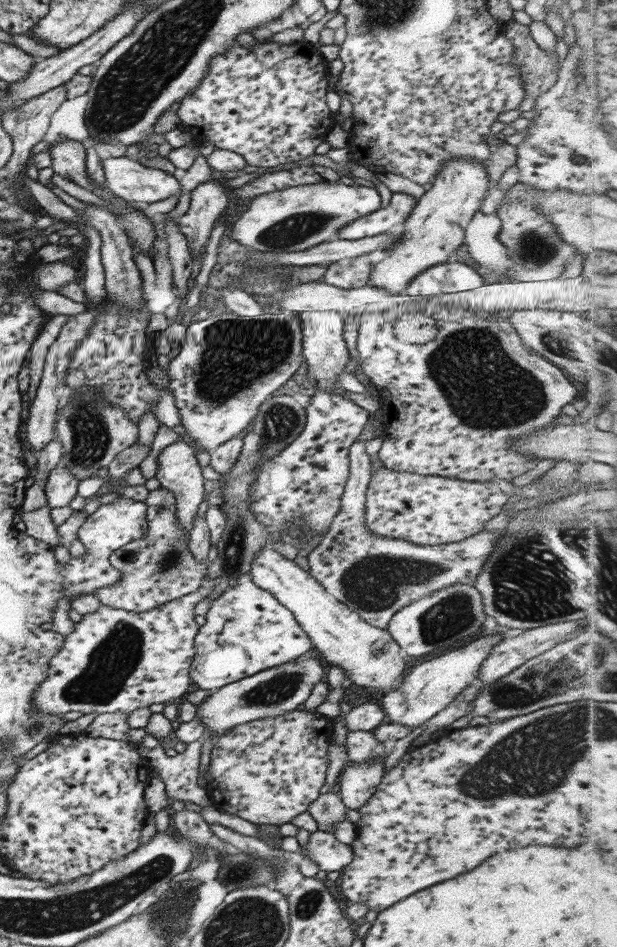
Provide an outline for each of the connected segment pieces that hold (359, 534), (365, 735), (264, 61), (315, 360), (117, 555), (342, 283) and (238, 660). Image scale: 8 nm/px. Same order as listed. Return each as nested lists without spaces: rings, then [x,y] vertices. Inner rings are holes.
[[[355,440],[348,450],[348,478],[344,492],[339,499],[339,511],[329,524],[329,529],[321,538],[321,542],[307,554],[309,574],[322,584],[322,587],[341,604],[355,612],[366,624],[386,630],[389,620],[394,613],[407,606],[411,601],[419,600],[427,593],[439,590],[450,584],[473,584],[473,580],[480,568],[493,552],[497,540],[501,538],[503,530],[481,531],[468,536],[464,540],[432,546],[411,544],[407,540],[395,540],[385,536],[374,535],[365,528],[365,490],[370,480],[371,456],[365,453],[364,440]]]
[[[347,731],[345,745],[348,764],[384,760],[389,750],[381,748],[379,741],[372,735],[372,731]]]
[[[235,41],[231,48],[216,55],[209,62],[207,76],[203,76],[199,85],[183,96],[175,109],[175,117],[179,118],[178,128],[189,134],[191,145],[198,147],[209,141],[215,149],[236,152],[246,165],[270,168],[307,158],[324,142],[335,120],[325,103],[330,77],[328,62],[315,46],[304,41],[292,44],[256,41],[247,50]]]
[[[307,311],[298,312],[302,334],[301,359],[308,364],[307,374],[312,378],[318,389],[341,392],[335,389],[338,386],[335,376],[340,372],[345,372],[345,363],[348,360],[347,348],[341,334],[343,332],[343,318],[339,314],[327,316],[327,312]],[[334,388],[334,389],[333,389]]]
[[[167,489],[149,491],[143,502],[146,507],[147,529],[141,540],[135,540],[115,550],[109,557],[110,565],[120,572],[119,580],[96,590],[99,603],[125,612],[149,612],[159,604],[175,600],[193,592],[206,582],[209,563],[193,560],[187,548],[187,535],[179,529],[175,518],[175,497]]]
[[[367,254],[342,258],[327,265],[323,282],[343,290],[361,288],[367,285],[371,267]]]
[[[248,572],[240,574],[235,585],[210,601],[204,619],[205,624],[198,626],[193,639],[195,654],[189,678],[199,689],[208,692],[289,662],[312,649],[310,638],[301,630],[293,614],[270,592],[255,586]]]

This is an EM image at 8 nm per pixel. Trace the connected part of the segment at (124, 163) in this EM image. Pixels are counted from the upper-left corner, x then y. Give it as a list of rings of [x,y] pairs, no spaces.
[[[128,157],[102,160],[105,187],[129,202],[159,202],[180,193],[178,179],[164,170],[147,168]]]

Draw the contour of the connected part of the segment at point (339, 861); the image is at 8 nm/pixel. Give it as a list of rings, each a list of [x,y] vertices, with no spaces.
[[[319,829],[309,833],[304,854],[317,864],[318,870],[326,873],[340,871],[353,858],[352,850],[347,844],[339,842],[331,833]]]

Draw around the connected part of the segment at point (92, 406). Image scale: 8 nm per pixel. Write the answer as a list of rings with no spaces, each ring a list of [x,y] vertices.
[[[81,385],[76,391],[66,393],[66,400],[56,416],[54,438],[65,450],[57,467],[69,469],[78,481],[97,475],[99,468],[105,468],[118,452],[137,438],[137,424],[127,418],[122,408],[104,403],[100,398],[102,394],[95,387]]]

